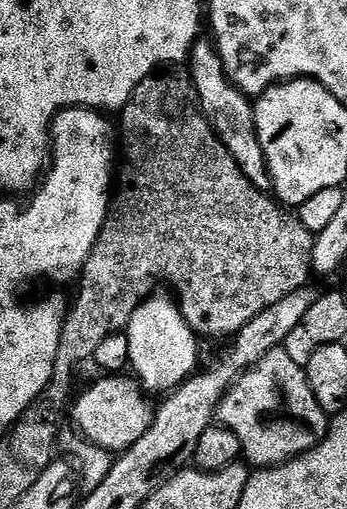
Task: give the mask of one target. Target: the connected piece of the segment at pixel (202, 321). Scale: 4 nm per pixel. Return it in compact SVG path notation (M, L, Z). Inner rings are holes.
M174 66L169 70L159 70L152 76L145 76L140 82L140 86L136 86L136 90L126 107L121 109L121 116L120 167L116 172L116 187L110 198L110 208L106 211L104 226L96 238L96 246L92 246L92 254L82 268L80 283L77 285L77 287L79 286L78 297L75 298L74 305L72 303L69 305L64 317L62 337L54 363L54 373L44 393L45 399L51 400L51 402L49 401L51 405L62 404L66 399L67 403L71 399L70 383L74 380L74 364L80 363L81 360L89 361L100 342L108 338L109 335L121 333L128 326L132 314L155 291L154 280L159 280L160 283L167 284L171 288L169 291L176 297L178 307L181 308L188 326L195 334L202 338L205 336L230 338L237 334L241 328L248 326L248 322L252 322L252 318L256 318L256 314L268 310L268 306L276 306L276 302L280 302L296 289L307 287L309 280L306 279L312 276L312 250L314 249L315 233L308 231L298 220L297 215L287 211L277 199L271 198L258 188L253 188L248 182L248 178L244 178L240 166L236 166L236 158L232 158L232 154L228 154L224 142L220 142L220 138L206 121L206 116L198 104L198 95L194 89L194 83L190 80L189 71Z

